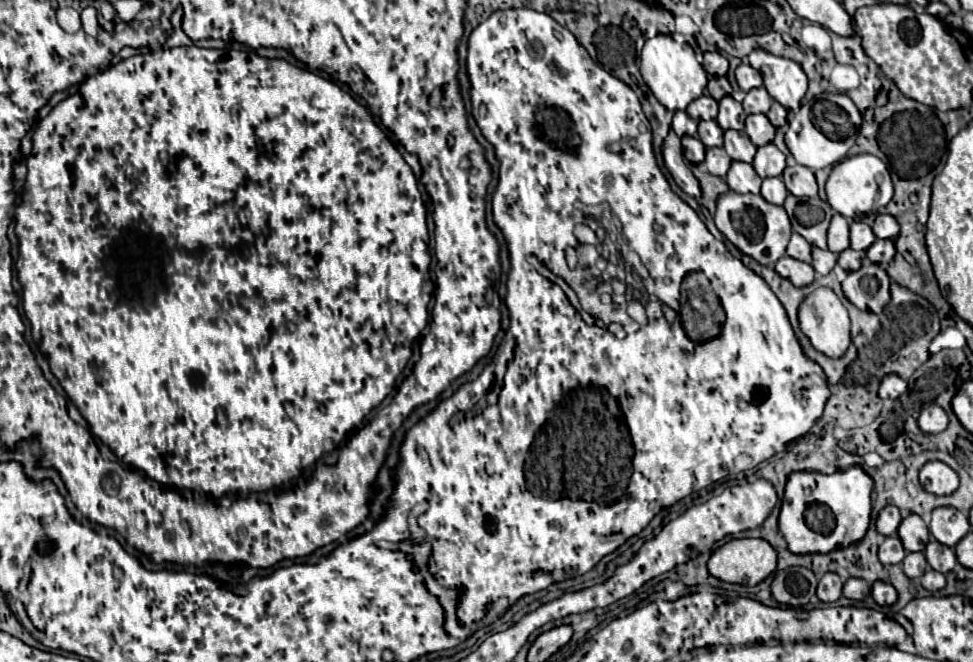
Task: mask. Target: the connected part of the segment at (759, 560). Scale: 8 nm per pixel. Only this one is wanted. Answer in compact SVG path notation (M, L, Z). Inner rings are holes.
M733 538L711 554L707 568L719 580L755 586L775 572L777 552L763 538Z

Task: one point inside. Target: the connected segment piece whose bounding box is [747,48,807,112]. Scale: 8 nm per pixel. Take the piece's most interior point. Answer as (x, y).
(785, 81)

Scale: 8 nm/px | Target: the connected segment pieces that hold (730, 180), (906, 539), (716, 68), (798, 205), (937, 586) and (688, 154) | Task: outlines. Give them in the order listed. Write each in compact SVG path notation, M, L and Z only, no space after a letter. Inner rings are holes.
M733 162L729 172L727 172L727 184L731 190L739 192L739 194L759 194L759 188L761 188L761 178L757 176L755 168L751 164L745 164L745 162Z
M909 514L901 520L899 528L897 528L897 536L903 542L903 548L907 552L919 552L927 546L929 542L929 530L927 524L923 522L921 516L917 514Z
M705 52L703 55L703 68L711 76L725 76L729 70L729 61L720 52Z
M787 194L783 208L789 214L793 230L809 240L811 246L827 248L827 228L831 220L831 206L819 198L797 198Z
M931 568L921 576L921 586L929 592L937 592L945 586L945 576L941 572L933 572Z
M683 136L681 144L683 144L683 154L685 154L685 158L689 162L701 164L705 160L705 146L701 144L699 138L695 138L695 136Z

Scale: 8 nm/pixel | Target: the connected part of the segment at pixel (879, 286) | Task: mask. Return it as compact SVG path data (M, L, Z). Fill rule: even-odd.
M863 260L857 272L849 272L841 282L845 298L859 310L871 310L881 314L889 302L889 276L877 264Z

